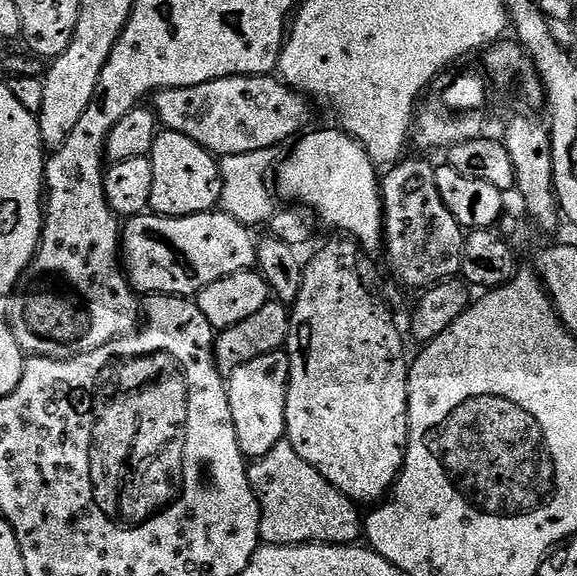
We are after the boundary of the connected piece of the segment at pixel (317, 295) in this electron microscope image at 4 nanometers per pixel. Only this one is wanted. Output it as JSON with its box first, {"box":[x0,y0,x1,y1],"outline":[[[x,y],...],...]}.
{"box":[285,237,410,505],"outline":[[[333,237],[329,244],[304,264],[303,289],[299,289],[299,297],[291,305],[289,313],[289,341],[287,354],[289,356],[289,388],[287,389],[287,405],[285,406],[285,439],[311,465],[311,469],[319,469],[335,489],[339,489],[346,497],[358,505],[376,504],[384,500],[392,491],[397,478],[405,464],[405,450],[409,448],[409,368],[410,360],[405,360],[405,343],[401,340],[401,331],[389,312],[389,307],[372,291],[377,283],[377,271],[373,263],[363,254],[363,248],[352,237]]]}

